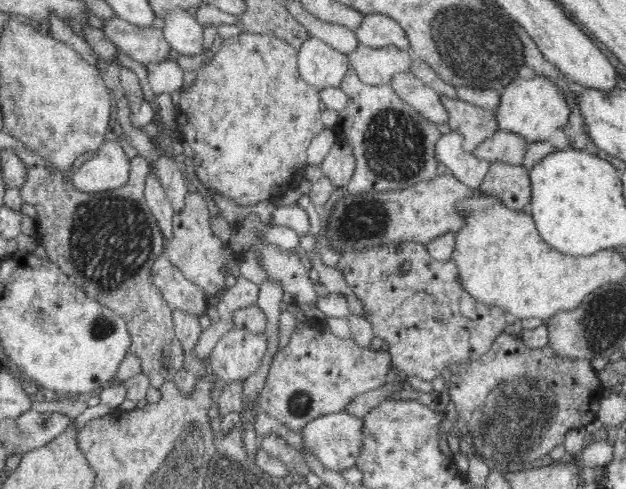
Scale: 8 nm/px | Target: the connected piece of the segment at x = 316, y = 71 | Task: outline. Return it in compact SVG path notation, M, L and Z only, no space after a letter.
M313 36L300 45L297 63L300 76L318 91L339 88L349 69L347 55Z

